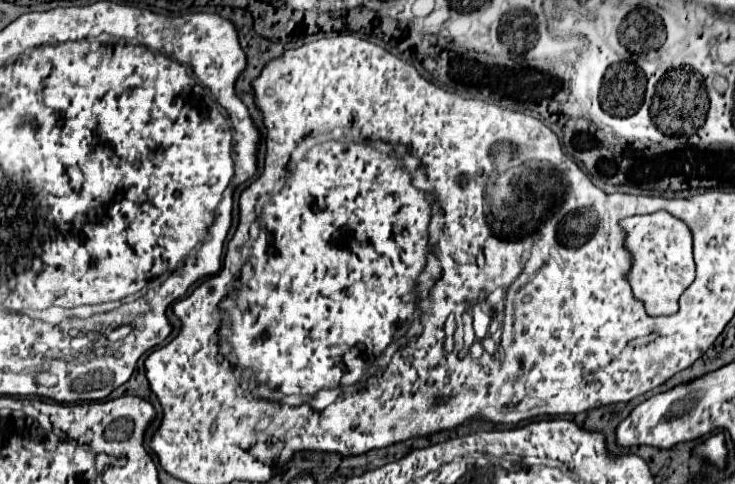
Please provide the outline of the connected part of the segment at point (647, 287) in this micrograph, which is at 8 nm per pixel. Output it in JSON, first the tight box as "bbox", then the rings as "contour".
{"bbox":[624,211,694,315],"contour":[[[666,211],[652,215],[636,215],[624,219],[628,235],[628,247],[634,251],[634,267],[630,271],[632,291],[644,301],[644,307],[652,315],[672,315],[678,311],[678,297],[694,281],[694,259],[692,259],[692,235],[680,219]]]}

